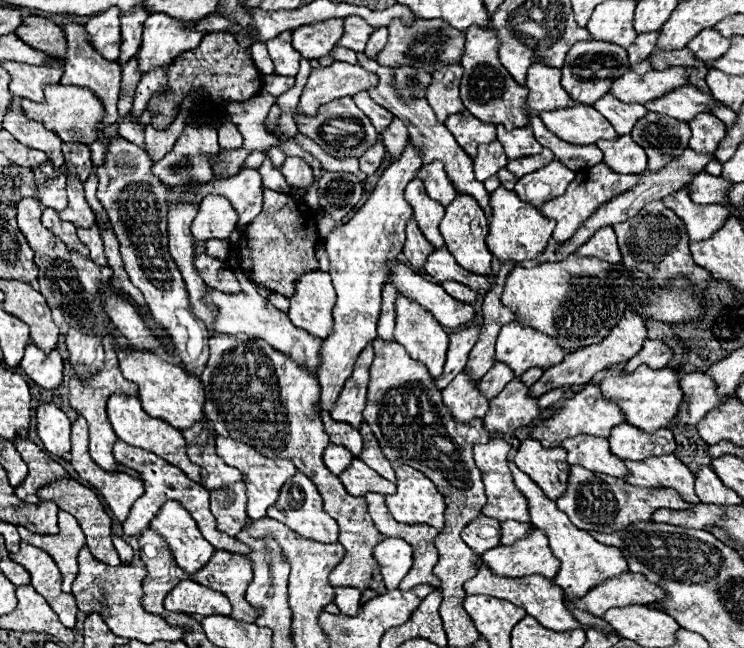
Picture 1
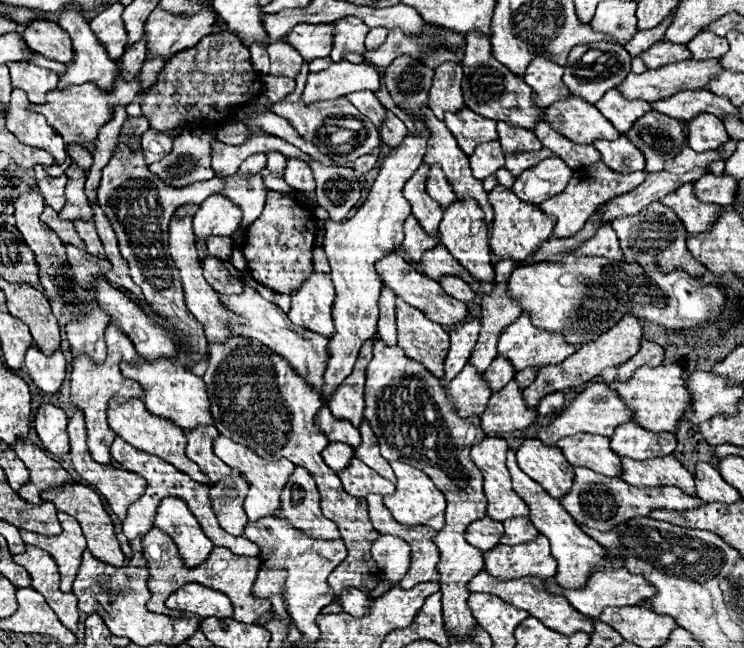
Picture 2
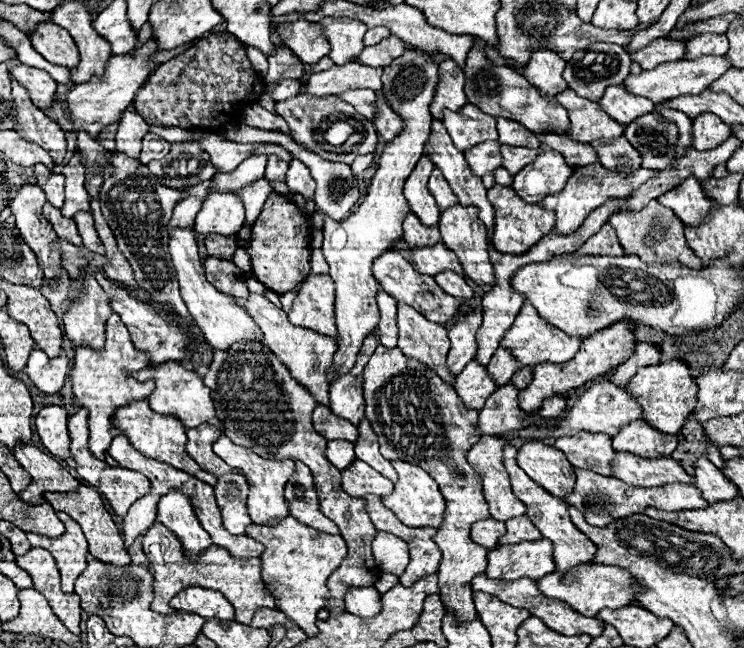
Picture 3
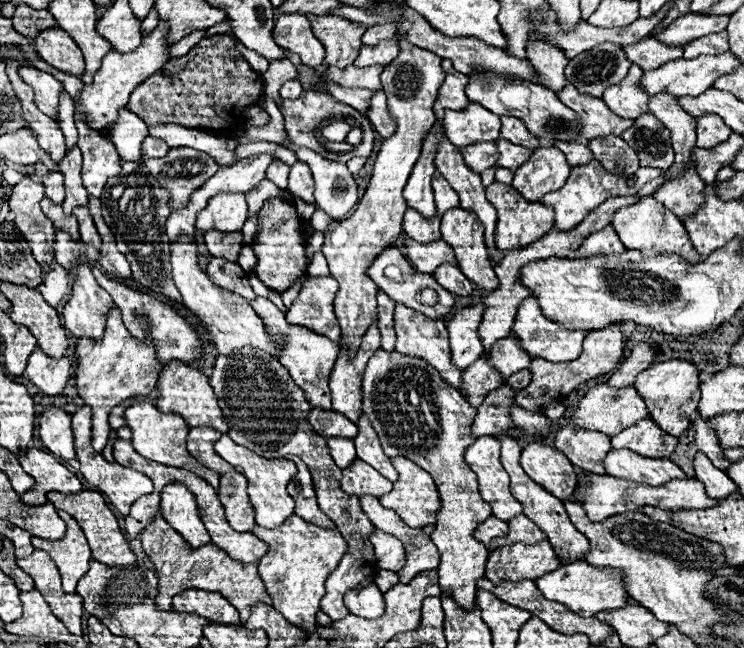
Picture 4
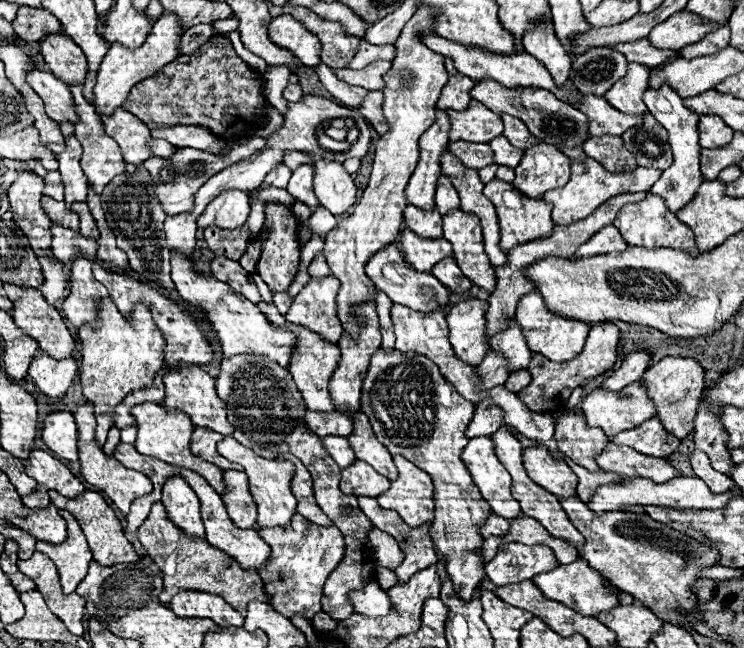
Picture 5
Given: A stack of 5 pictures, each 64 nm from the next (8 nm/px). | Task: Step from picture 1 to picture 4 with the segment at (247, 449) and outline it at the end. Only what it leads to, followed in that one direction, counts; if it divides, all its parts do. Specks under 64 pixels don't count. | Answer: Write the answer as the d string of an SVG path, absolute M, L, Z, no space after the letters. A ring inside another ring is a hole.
M224 434L214 444L214 448L226 462L230 462L232 466L240 466L244 476L248 478L248 494L250 494L250 502L256 510L256 524L258 526L274 528L274 526L280 526L288 516L294 514L294 498L290 498L290 494L286 492L286 486L288 486L290 478L296 474L296 464L294 462L262 458L262 456L254 454L252 450L232 442L232 438L228 434Z

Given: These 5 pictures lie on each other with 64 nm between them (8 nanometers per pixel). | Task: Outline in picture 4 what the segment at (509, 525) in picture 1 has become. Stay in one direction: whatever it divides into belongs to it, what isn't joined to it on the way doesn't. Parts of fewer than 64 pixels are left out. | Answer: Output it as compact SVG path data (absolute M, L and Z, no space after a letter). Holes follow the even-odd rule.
M524 514L508 520L508 526L510 526L510 532L502 538L494 538L494 542L490 542L490 546L488 546L488 552L494 552L496 548L506 546L506 544L516 544L516 542L538 544L542 540L548 540L546 534L542 534L542 530Z

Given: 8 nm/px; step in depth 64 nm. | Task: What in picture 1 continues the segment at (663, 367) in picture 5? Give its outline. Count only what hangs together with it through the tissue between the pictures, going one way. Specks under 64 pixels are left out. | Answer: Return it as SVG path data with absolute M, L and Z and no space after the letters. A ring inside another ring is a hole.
M638 366L638 370L634 370L632 374L626 374L626 376L616 374L616 376L604 378L600 382L600 390L604 398L614 400L622 408L628 424L644 432L658 432L658 428L670 428L684 398L678 372L674 368L652 370L648 366Z

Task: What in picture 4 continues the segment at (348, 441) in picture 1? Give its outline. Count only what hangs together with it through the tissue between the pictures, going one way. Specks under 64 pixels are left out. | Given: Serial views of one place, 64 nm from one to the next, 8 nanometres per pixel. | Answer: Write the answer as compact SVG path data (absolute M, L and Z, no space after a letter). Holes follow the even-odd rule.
M314 408L308 414L308 422L314 428L314 432L324 438L354 438L358 432L354 422L332 410Z

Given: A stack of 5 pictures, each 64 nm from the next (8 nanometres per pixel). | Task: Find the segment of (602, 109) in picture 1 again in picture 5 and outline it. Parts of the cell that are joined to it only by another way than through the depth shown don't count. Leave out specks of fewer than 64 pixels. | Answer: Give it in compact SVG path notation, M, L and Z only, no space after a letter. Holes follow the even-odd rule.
M630 62L626 76L622 76L606 94L604 98L624 114L644 114L646 104L642 102L642 94L648 86L650 68Z

